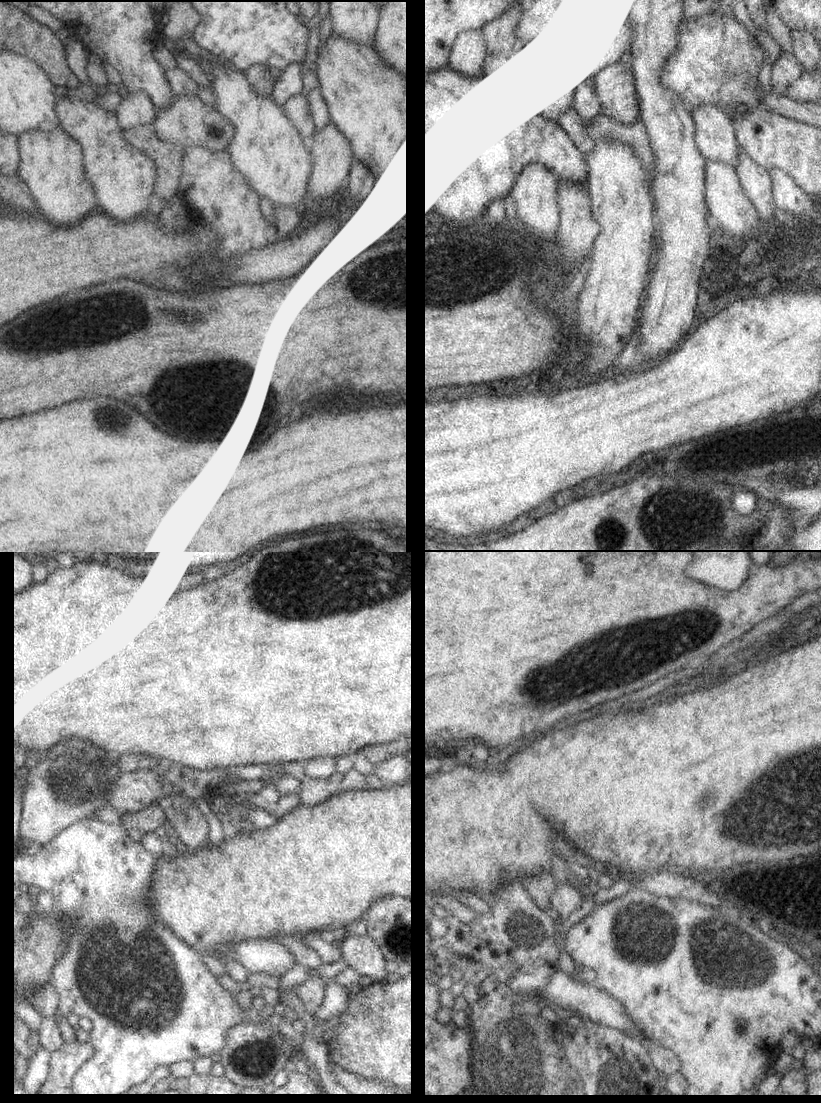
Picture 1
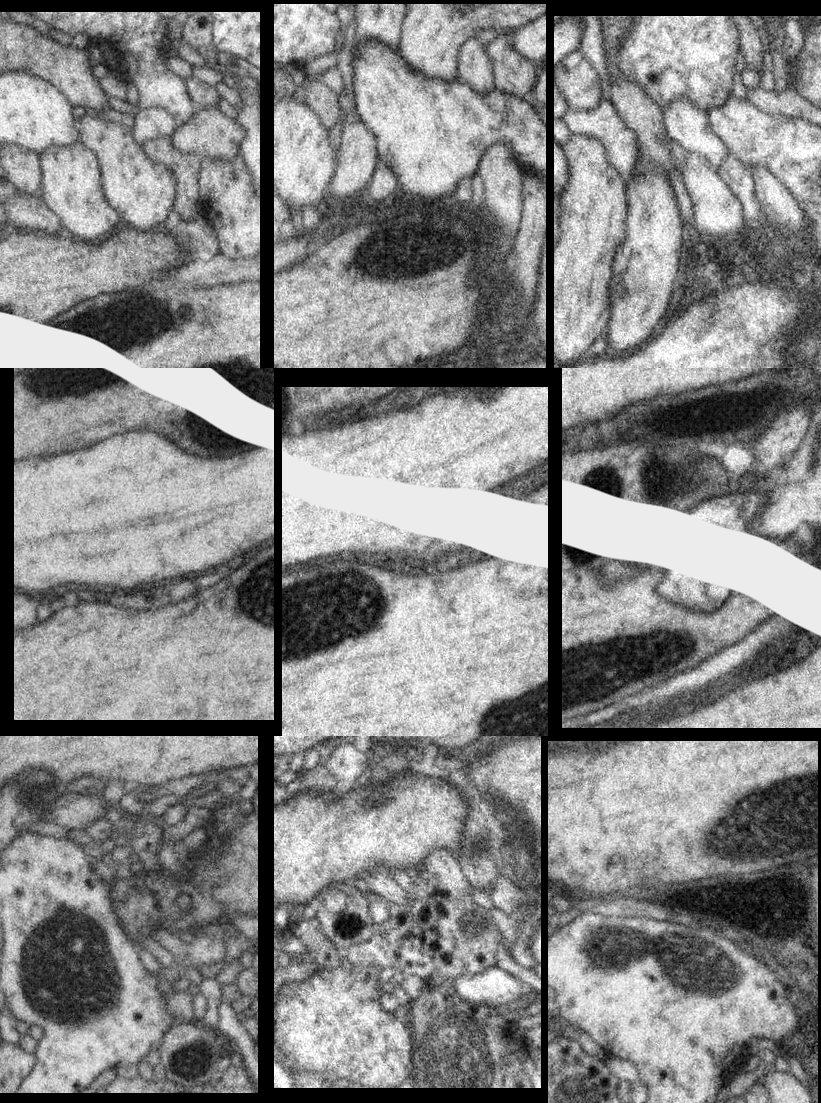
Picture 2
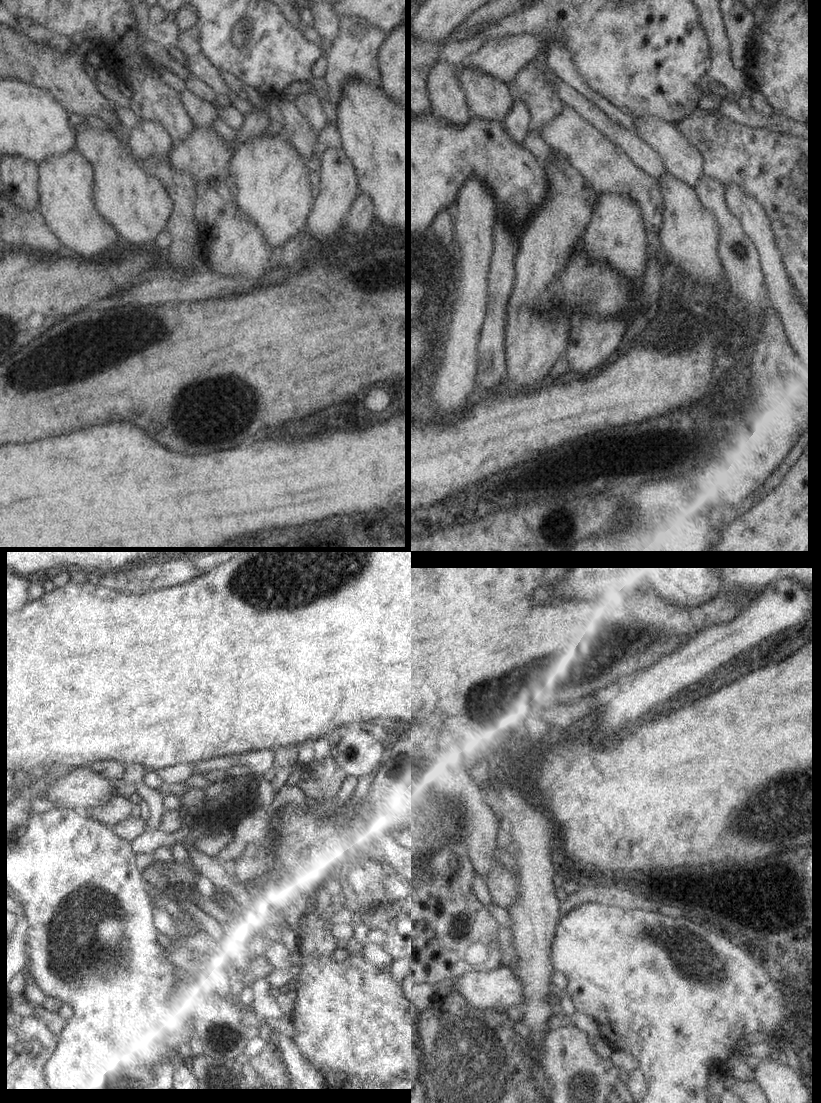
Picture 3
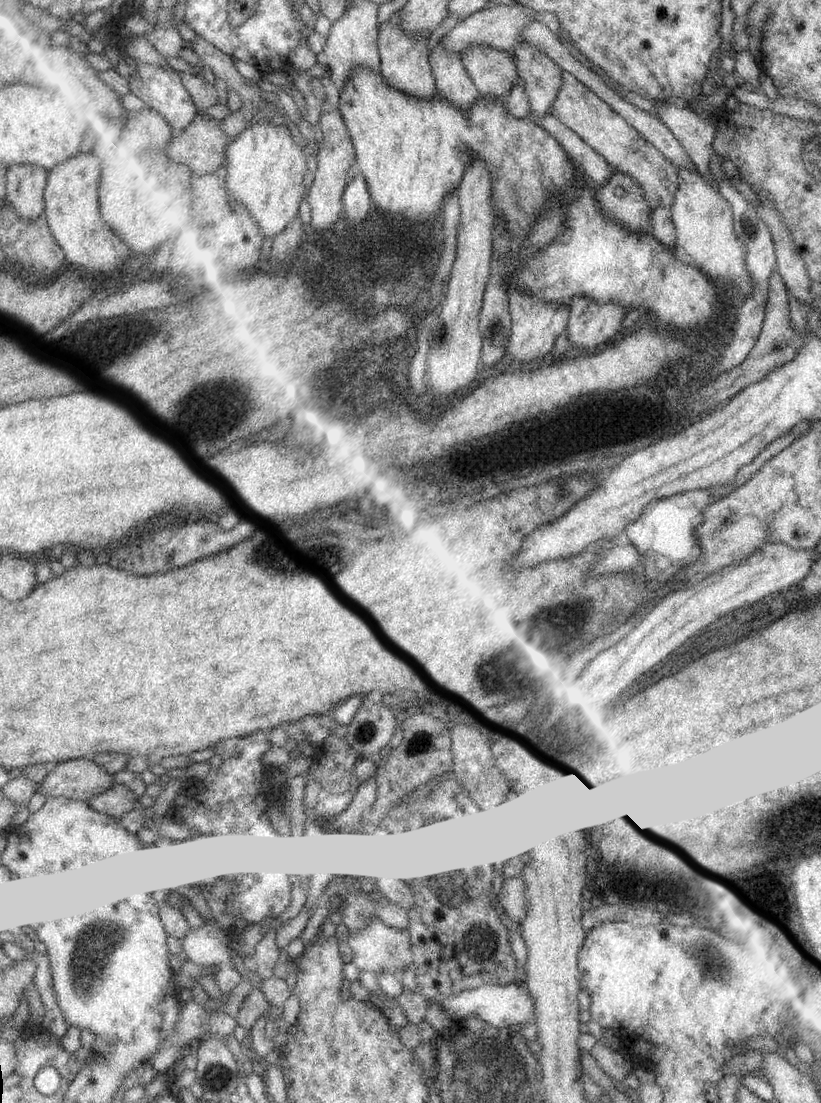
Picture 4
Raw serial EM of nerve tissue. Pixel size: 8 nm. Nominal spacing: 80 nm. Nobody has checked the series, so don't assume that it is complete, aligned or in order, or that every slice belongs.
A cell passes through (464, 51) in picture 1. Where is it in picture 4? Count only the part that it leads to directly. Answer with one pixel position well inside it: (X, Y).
(450, 81)

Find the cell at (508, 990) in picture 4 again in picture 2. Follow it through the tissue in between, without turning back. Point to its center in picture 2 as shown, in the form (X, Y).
(494, 987)

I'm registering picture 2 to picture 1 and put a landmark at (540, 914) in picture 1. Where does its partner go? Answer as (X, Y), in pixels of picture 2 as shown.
(487, 911)

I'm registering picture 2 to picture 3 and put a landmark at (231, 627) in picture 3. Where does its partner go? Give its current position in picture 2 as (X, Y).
(239, 639)

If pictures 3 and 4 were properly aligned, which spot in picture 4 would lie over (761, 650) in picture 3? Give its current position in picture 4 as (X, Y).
(744, 612)

